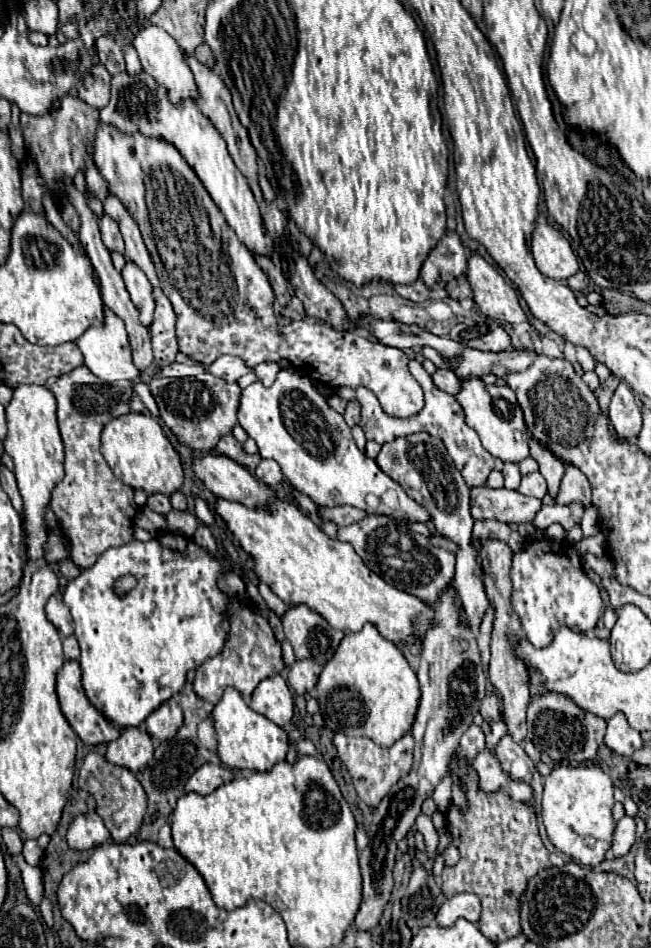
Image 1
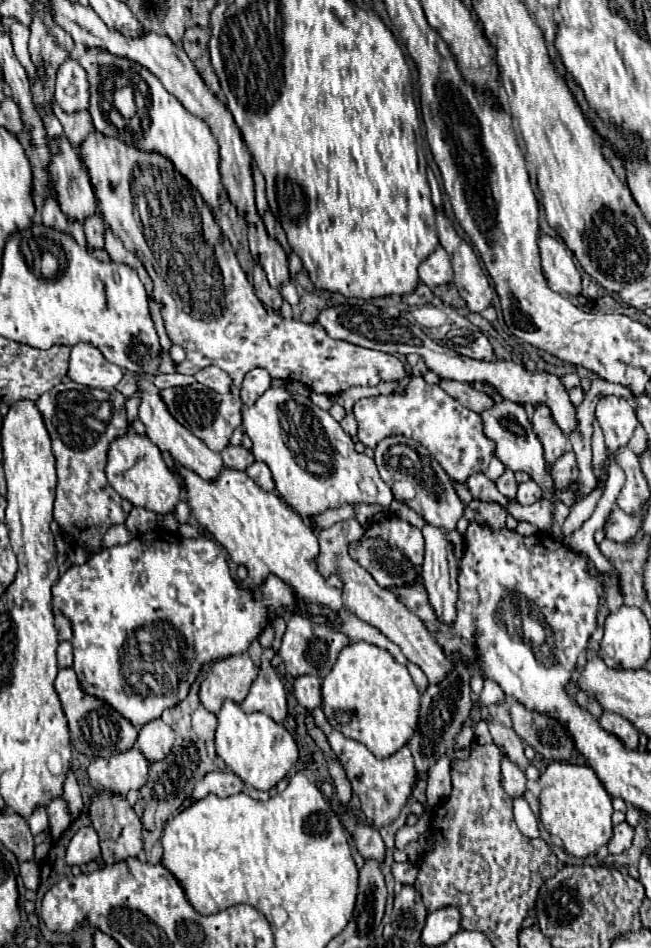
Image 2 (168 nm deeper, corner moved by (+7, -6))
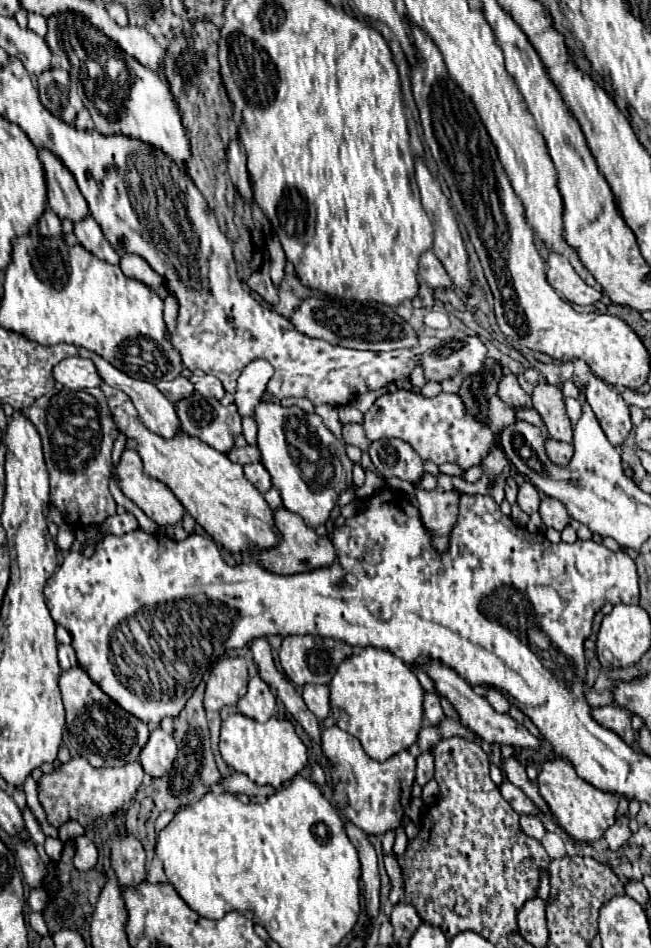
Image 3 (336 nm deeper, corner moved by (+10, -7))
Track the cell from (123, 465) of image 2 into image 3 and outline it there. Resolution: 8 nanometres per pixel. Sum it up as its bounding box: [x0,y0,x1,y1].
[113,450,185,526]

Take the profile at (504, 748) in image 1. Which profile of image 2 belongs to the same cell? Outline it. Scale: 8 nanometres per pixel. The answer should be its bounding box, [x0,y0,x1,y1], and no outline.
[502,757,526,799]

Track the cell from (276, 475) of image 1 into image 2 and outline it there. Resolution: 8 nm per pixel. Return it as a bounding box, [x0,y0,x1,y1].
[246,463,274,491]

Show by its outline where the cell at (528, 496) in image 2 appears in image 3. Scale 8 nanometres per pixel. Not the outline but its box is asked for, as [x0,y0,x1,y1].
[517,482,539,514]

